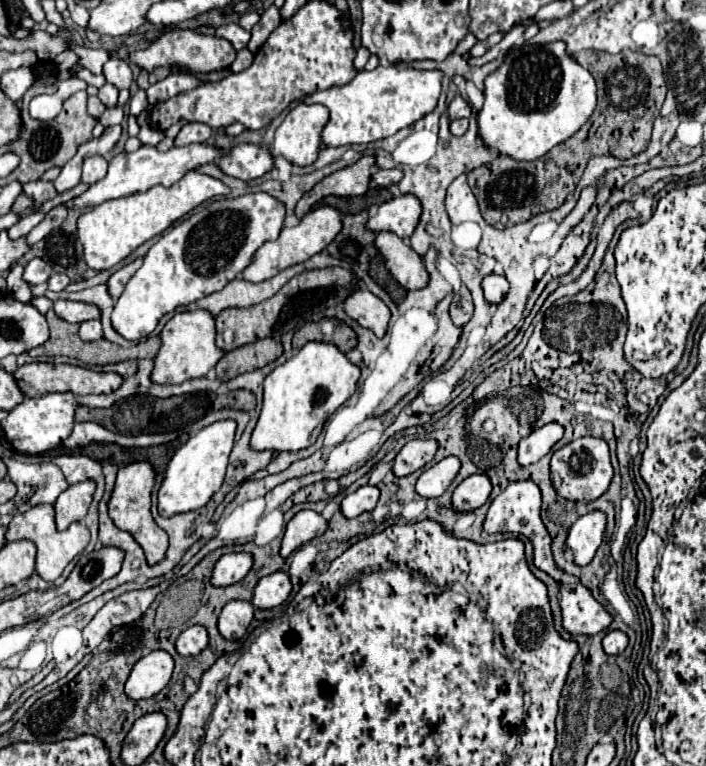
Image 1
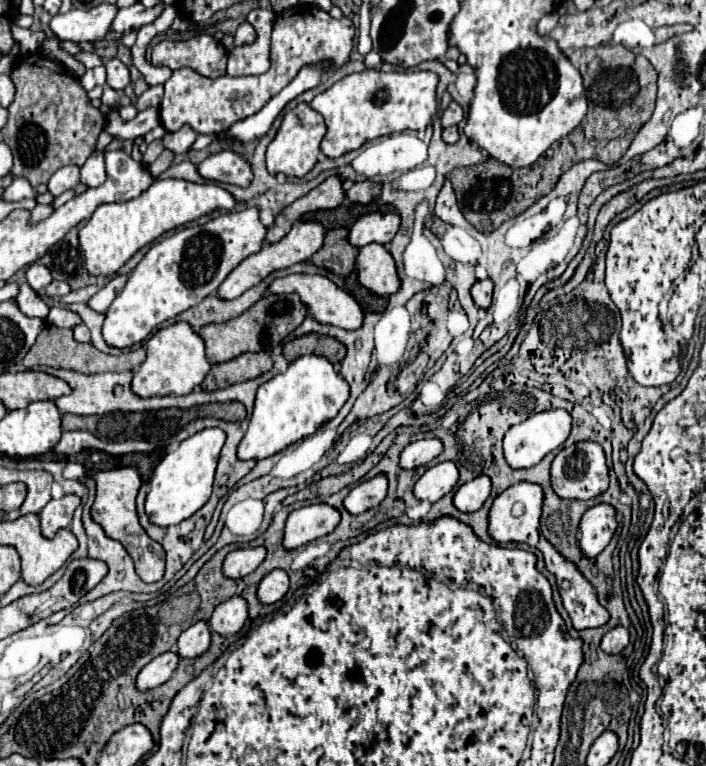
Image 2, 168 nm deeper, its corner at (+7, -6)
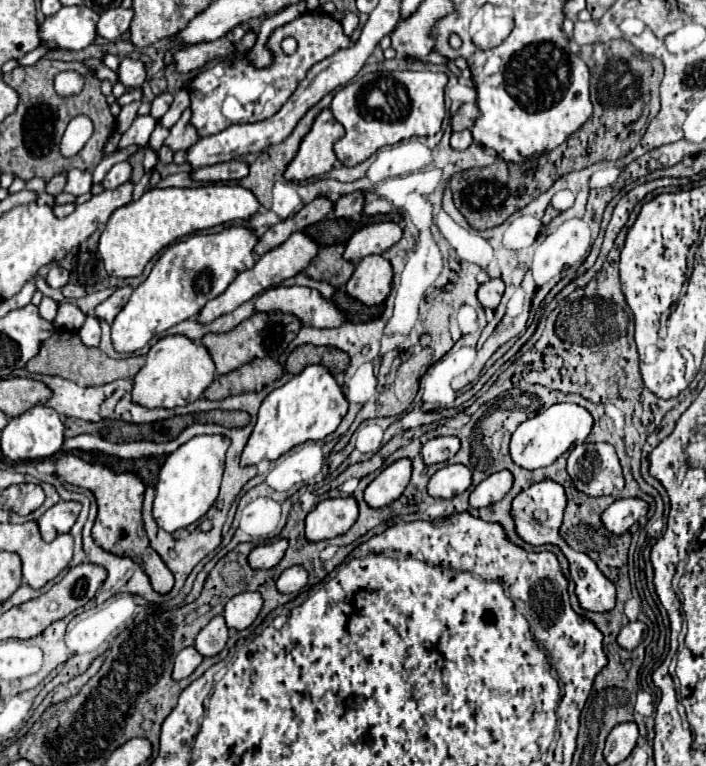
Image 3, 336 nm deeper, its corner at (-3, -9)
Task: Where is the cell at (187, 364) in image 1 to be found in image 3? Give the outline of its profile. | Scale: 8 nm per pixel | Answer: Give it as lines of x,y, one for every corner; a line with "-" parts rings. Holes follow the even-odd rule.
168,335
162,337
156,345
152,345
146,353
146,365
134,377
132,401
146,409
174,409
180,405
188,405
202,397
204,389
212,383
214,375
214,363
202,345
196,345
184,335

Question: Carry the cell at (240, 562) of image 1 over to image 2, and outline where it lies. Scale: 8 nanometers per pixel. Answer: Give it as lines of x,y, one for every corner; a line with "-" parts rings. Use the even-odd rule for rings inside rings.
240,548
240,550
234,550
224,558
222,572
224,572
226,578
234,578
234,580
244,578
246,574
254,572
262,564
264,556
266,556
264,548

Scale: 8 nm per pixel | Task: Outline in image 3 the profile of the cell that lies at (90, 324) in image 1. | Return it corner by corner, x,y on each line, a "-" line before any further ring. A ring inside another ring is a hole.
86,317
86,321
80,327
78,335
80,335
84,345
98,347
98,343
100,343
100,321
96,317

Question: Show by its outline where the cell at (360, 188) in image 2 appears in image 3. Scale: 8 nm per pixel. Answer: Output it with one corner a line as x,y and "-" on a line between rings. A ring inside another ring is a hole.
350,193
350,195
344,195
340,197
336,203
334,203
334,211
332,215
334,217
352,217
352,215
358,215
364,207
364,193

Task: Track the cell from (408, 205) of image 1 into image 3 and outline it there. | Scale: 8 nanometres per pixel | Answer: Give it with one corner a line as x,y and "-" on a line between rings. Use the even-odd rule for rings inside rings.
392,221
366,225
350,237
344,251
344,259
356,263
366,255
382,255
386,249
396,245
400,237
402,237
402,229

